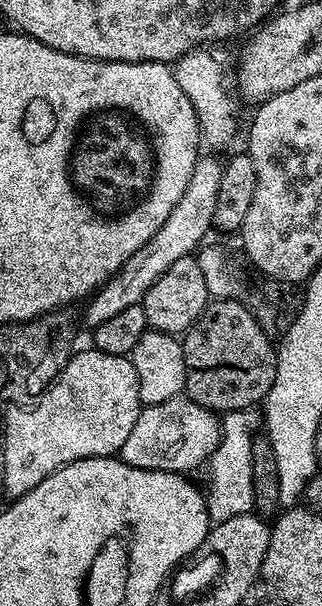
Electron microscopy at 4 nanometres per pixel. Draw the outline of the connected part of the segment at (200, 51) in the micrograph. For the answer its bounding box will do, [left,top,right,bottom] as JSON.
[173,46,239,150]

